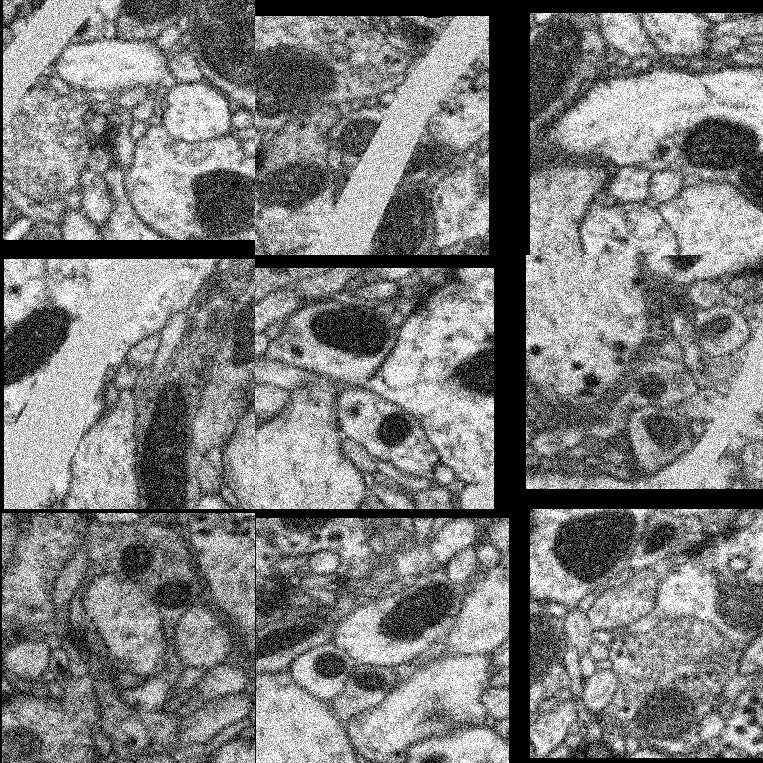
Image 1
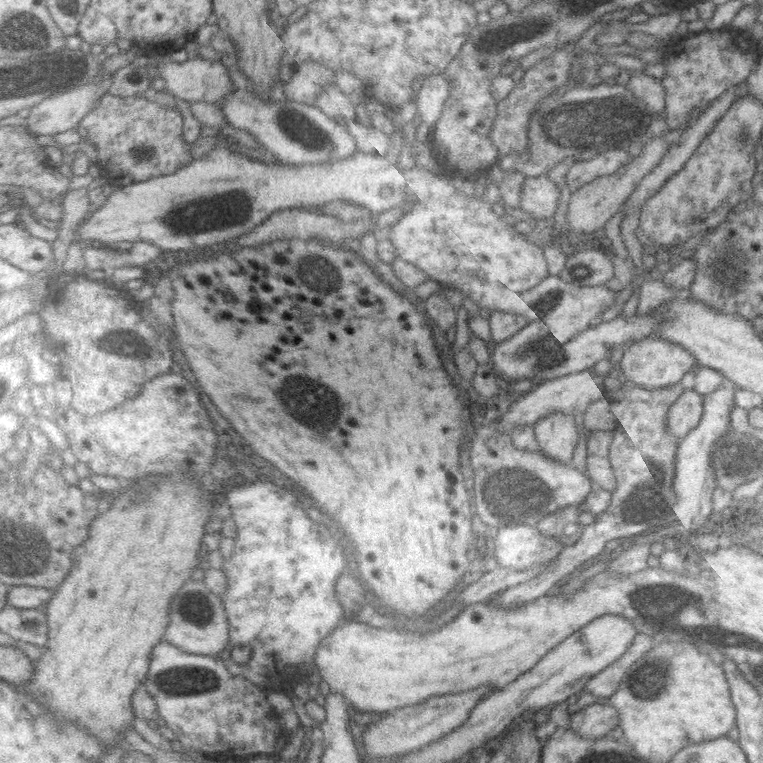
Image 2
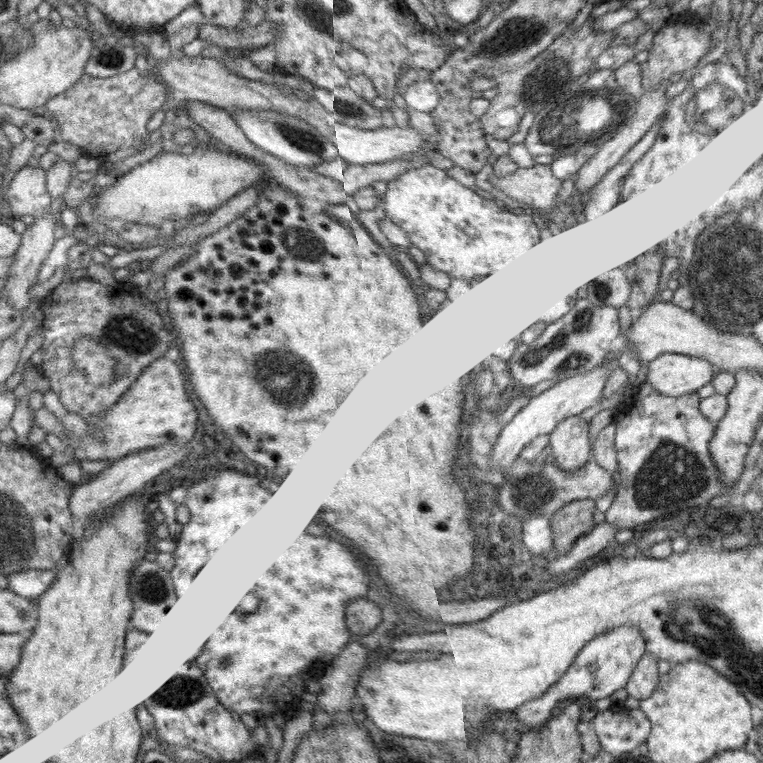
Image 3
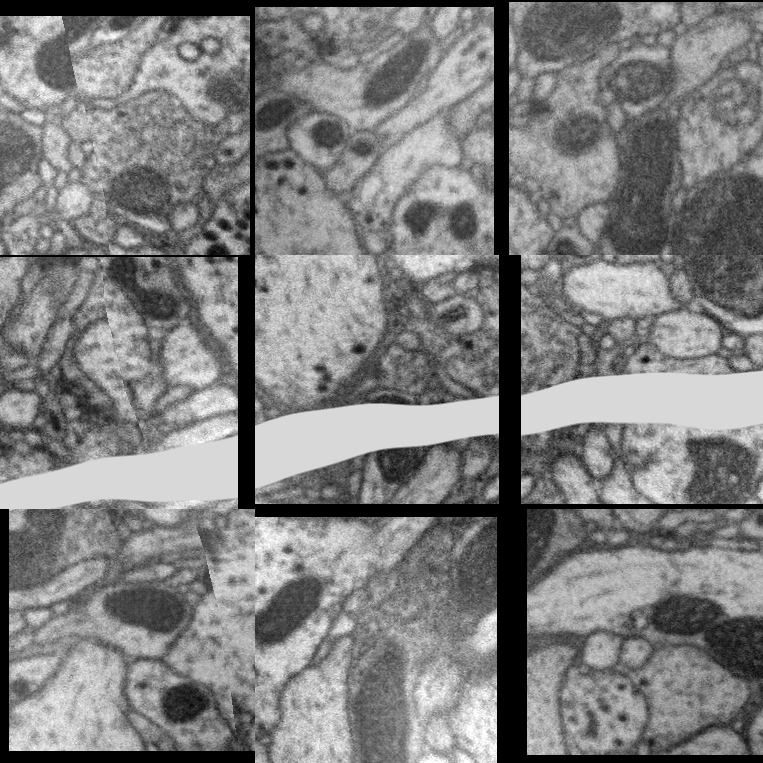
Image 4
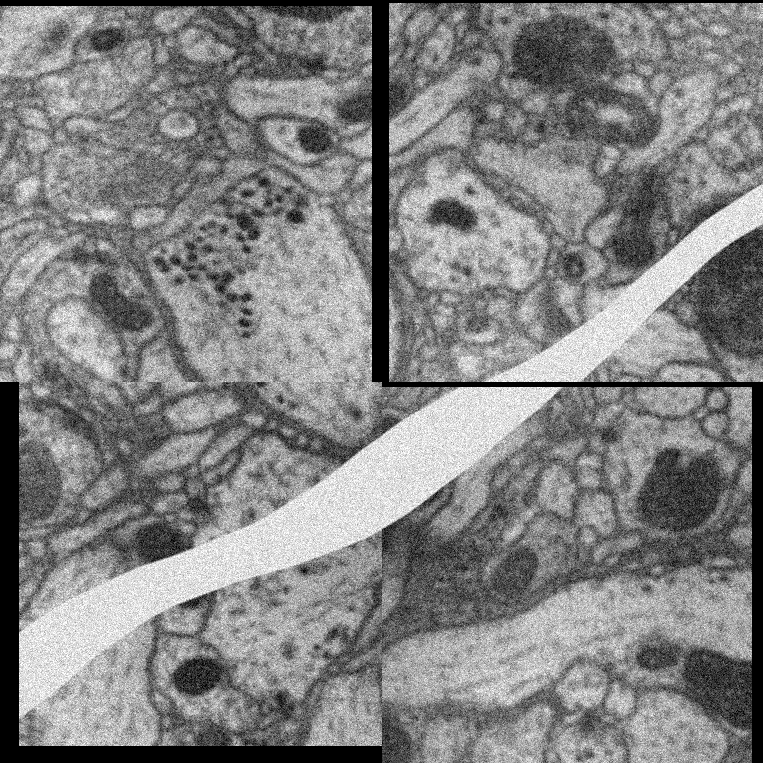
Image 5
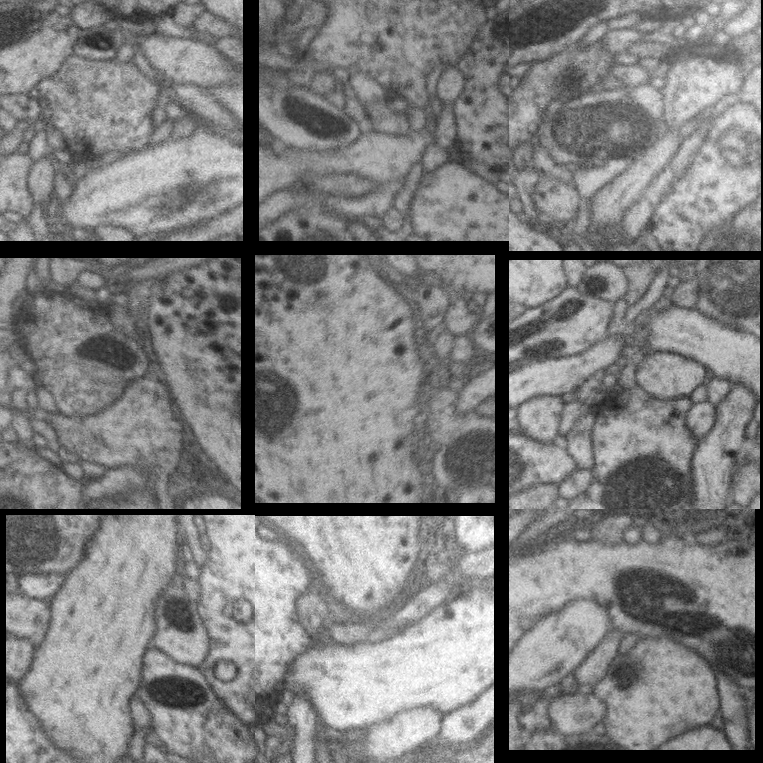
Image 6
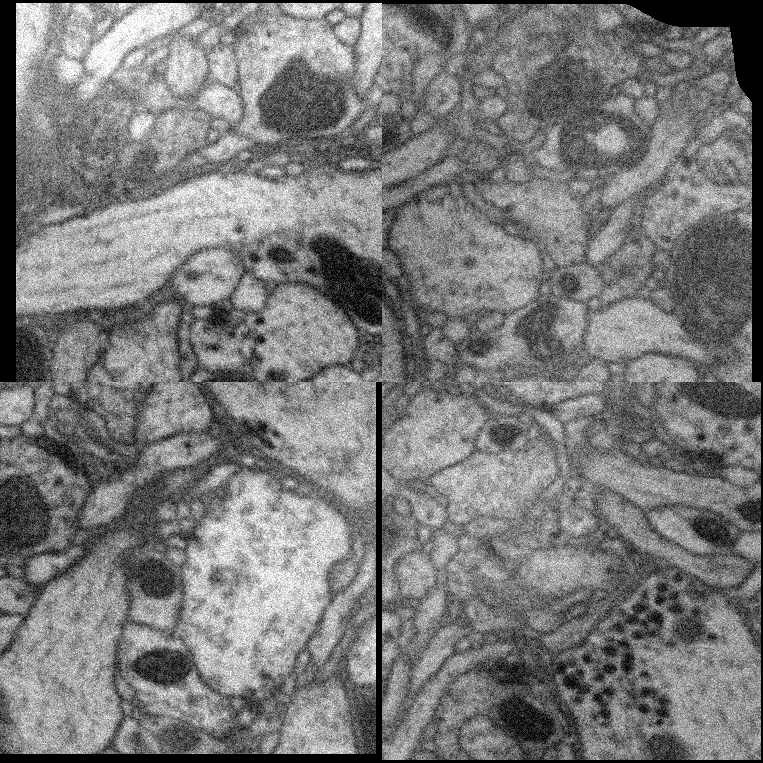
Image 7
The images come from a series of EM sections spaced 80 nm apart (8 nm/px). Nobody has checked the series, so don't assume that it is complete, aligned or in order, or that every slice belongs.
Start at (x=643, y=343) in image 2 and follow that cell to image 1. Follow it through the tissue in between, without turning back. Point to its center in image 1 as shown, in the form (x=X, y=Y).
(x=193, y=113)

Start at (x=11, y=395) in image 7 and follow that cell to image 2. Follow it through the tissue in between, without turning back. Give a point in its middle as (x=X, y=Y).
(x=0, y=434)

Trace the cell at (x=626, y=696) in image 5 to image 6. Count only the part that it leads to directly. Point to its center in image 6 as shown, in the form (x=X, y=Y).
(x=590, y=671)

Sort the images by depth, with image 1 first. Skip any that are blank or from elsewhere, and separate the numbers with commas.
1, 4, 5, 7, 3, 6, 2

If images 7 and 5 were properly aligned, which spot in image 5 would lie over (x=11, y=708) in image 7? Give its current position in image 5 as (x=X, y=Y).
(x=55, y=730)

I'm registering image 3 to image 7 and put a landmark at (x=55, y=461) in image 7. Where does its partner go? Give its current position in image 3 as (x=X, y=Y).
(x=35, y=469)

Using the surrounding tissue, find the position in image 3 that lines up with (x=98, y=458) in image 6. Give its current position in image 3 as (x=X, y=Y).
(x=92, y=457)

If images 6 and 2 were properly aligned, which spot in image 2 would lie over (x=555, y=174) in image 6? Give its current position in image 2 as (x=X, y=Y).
(x=546, y=167)

